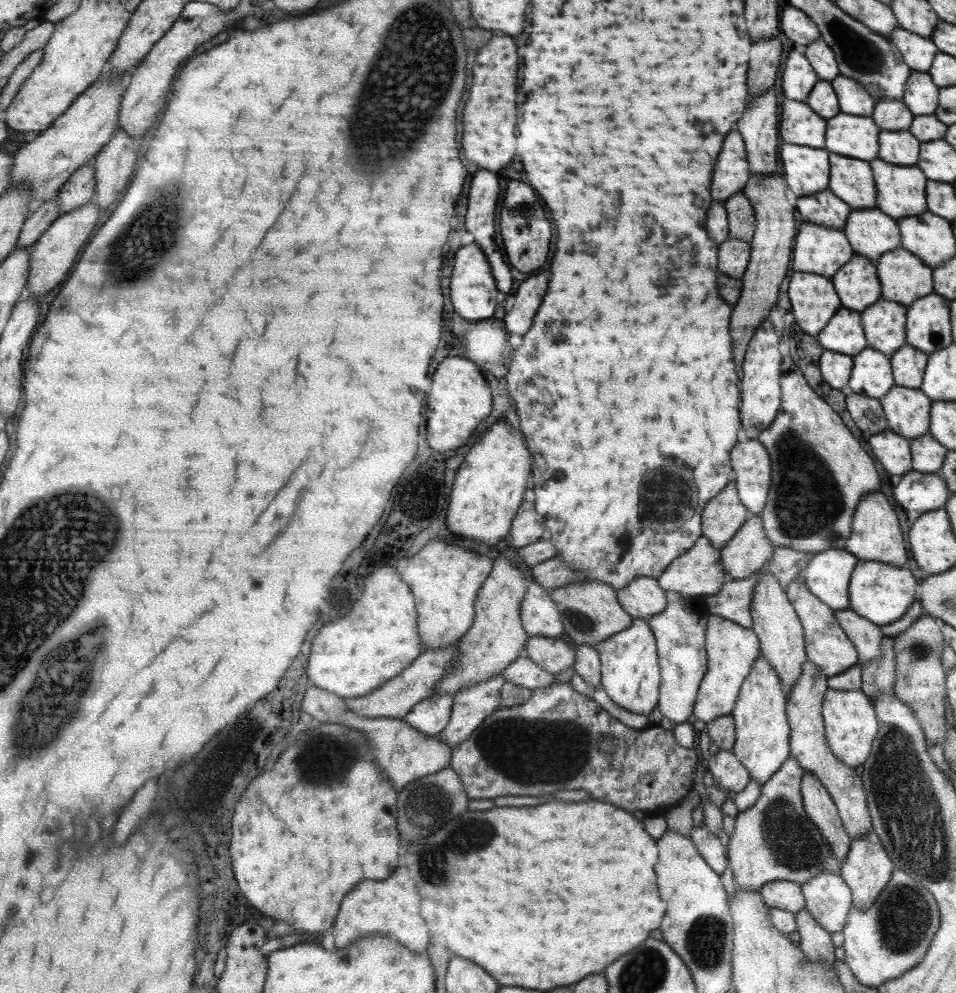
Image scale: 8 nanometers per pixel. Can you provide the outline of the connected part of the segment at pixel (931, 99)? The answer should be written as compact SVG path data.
M913 71L902 99L914 116L934 115L940 105L940 87L930 74Z

